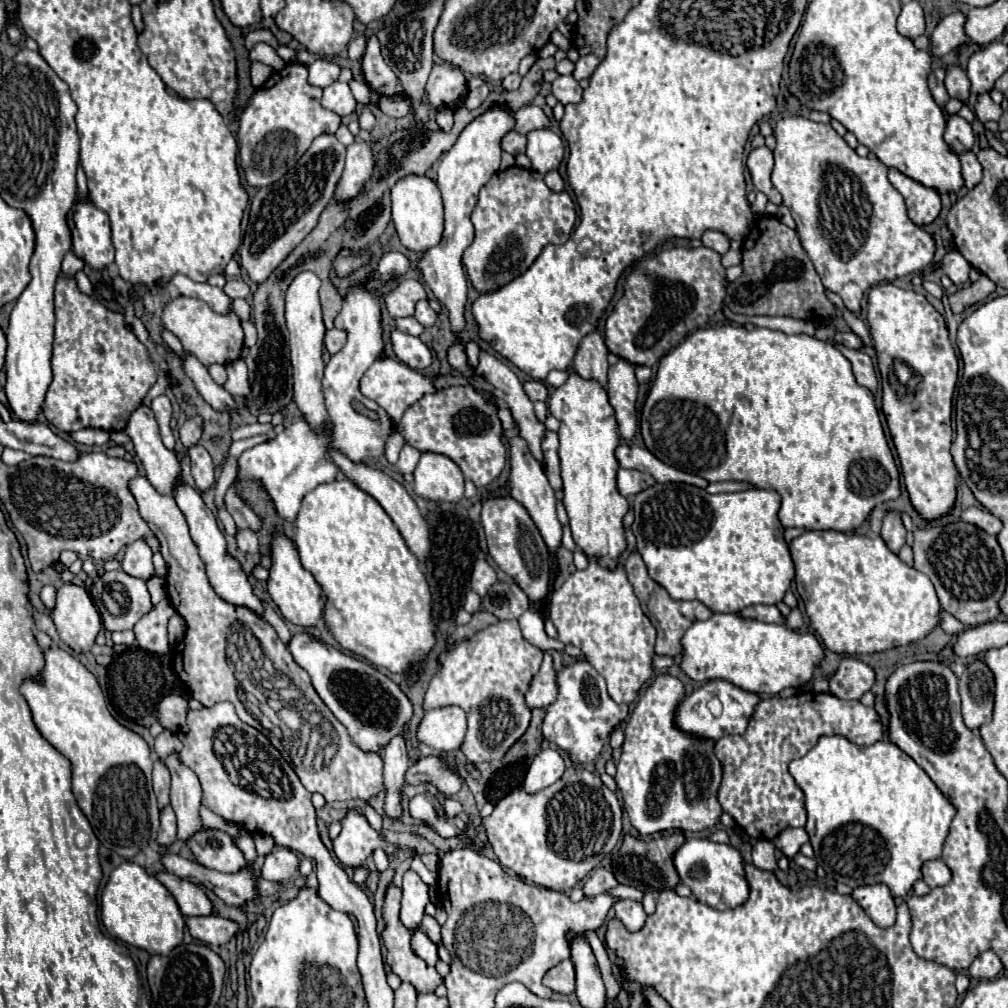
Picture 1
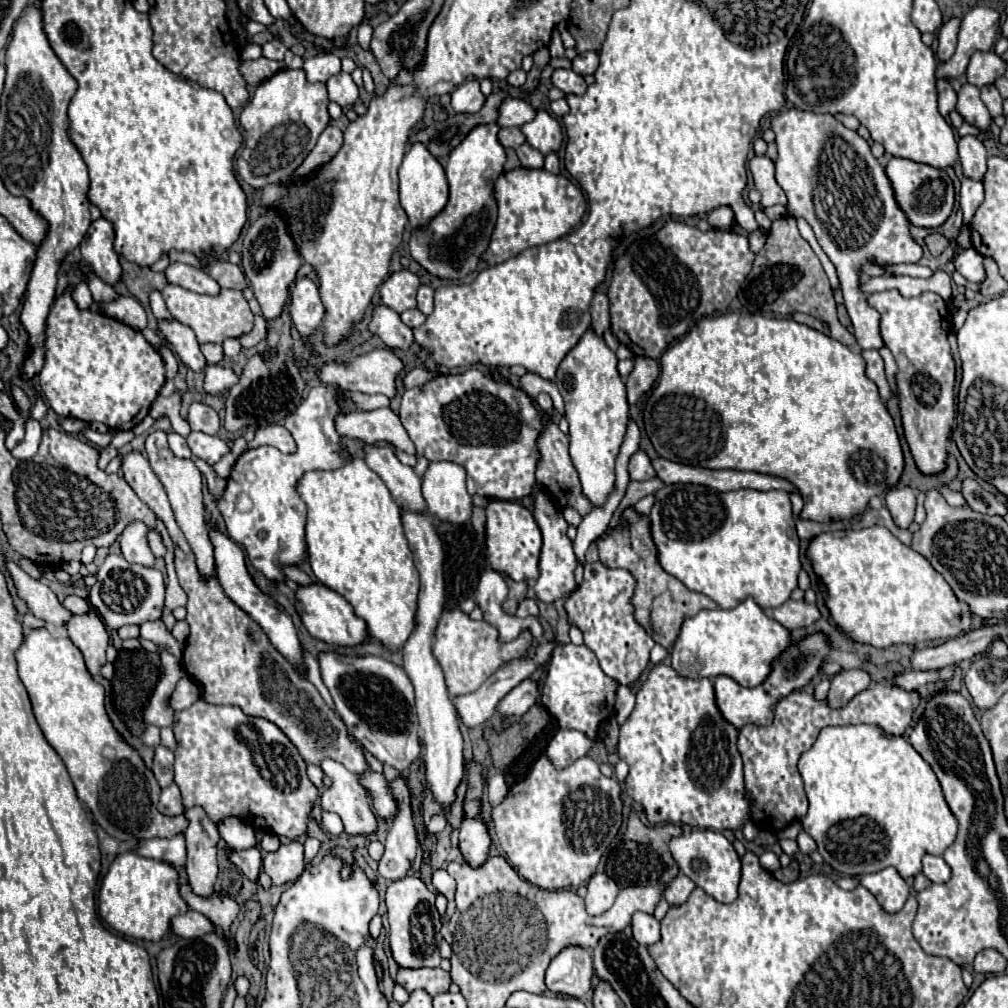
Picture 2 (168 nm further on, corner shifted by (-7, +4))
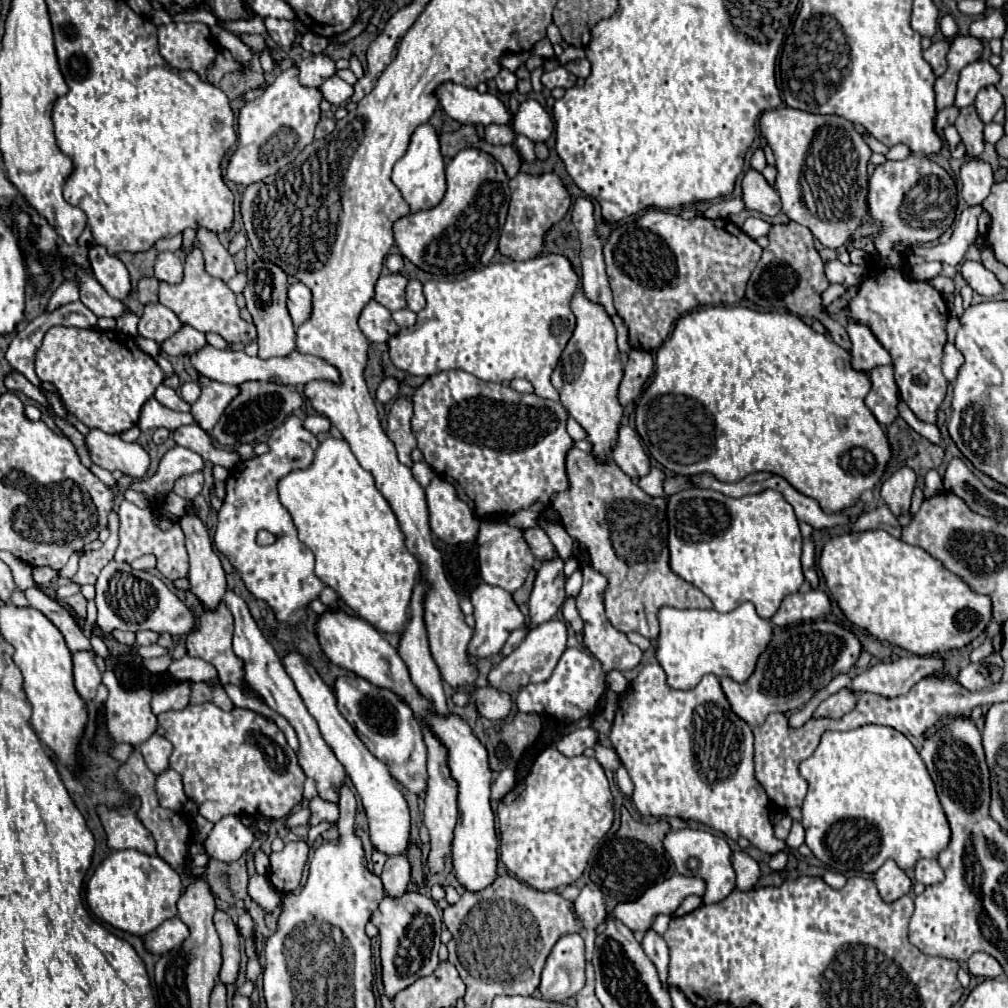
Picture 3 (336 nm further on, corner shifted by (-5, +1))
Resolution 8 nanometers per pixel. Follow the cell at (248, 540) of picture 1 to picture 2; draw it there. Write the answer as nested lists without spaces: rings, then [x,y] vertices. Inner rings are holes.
[[[285,566],[285,568],[283,568],[283,573],[286,579],[292,580],[299,585],[307,586],[313,583],[312,578],[297,567]]]

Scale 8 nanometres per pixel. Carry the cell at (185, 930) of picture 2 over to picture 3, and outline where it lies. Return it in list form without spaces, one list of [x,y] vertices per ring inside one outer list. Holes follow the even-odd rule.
[[[173,917],[161,923],[155,931],[151,931],[145,937],[145,945],[153,953],[167,953],[175,945],[181,945],[187,937],[189,937],[189,927],[185,927],[185,923],[179,917]]]

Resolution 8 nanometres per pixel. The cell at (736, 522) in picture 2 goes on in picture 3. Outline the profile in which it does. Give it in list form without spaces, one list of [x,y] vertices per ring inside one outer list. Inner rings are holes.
[[[683,489],[679,493],[673,493],[667,497],[667,521],[669,521],[669,565],[673,569],[675,575],[679,575],[681,579],[685,579],[687,583],[695,585],[699,591],[703,591],[711,601],[713,601],[713,607],[719,611],[719,613],[727,613],[731,609],[735,609],[737,605],[741,605],[743,601],[751,601],[757,609],[757,613],[763,617],[763,619],[771,619],[773,613],[779,609],[781,601],[789,595],[789,593],[797,593],[801,583],[805,581],[803,577],[803,571],[801,571],[801,533],[799,533],[799,527],[797,527],[797,517],[795,517],[795,511],[793,507],[783,499],[783,495],[779,491],[763,491],[763,493],[757,493],[757,495],[743,495],[739,499],[731,499],[731,497],[725,497],[723,493],[717,493],[717,491],[711,491],[711,489]]]

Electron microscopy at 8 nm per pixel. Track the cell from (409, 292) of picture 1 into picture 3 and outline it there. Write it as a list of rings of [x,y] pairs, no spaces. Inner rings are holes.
[[[391,273],[391,275],[381,275],[377,285],[375,285],[375,301],[379,301],[383,307],[387,307],[389,311],[397,311],[397,309],[405,309],[405,287],[407,287],[407,277],[399,275],[399,273]]]

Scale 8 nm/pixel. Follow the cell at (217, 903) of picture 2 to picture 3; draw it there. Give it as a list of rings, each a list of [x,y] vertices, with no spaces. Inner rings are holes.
[[[219,909],[215,911],[213,923],[215,923],[215,929],[217,929],[217,933],[221,937],[221,945],[223,945],[223,967],[221,967],[219,979],[223,983],[235,983],[237,973],[239,973],[239,947],[241,947],[239,929],[231,921],[231,917]]]

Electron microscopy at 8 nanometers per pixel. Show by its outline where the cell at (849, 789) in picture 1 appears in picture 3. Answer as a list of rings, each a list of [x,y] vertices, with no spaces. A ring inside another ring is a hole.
[[[863,725],[851,731],[825,731],[815,753],[799,765],[799,773],[809,783],[801,807],[805,843],[819,861],[843,875],[871,875],[887,859],[909,871],[919,859],[935,859],[949,845],[951,829],[929,771],[911,741],[891,727]]]

